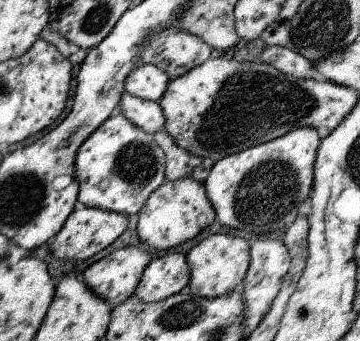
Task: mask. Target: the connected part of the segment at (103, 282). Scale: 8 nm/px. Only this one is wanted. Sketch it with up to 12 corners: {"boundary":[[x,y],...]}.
{"boundary":[[142,245],[115,250],[82,273],[112,308],[134,295],[152,262]]}

